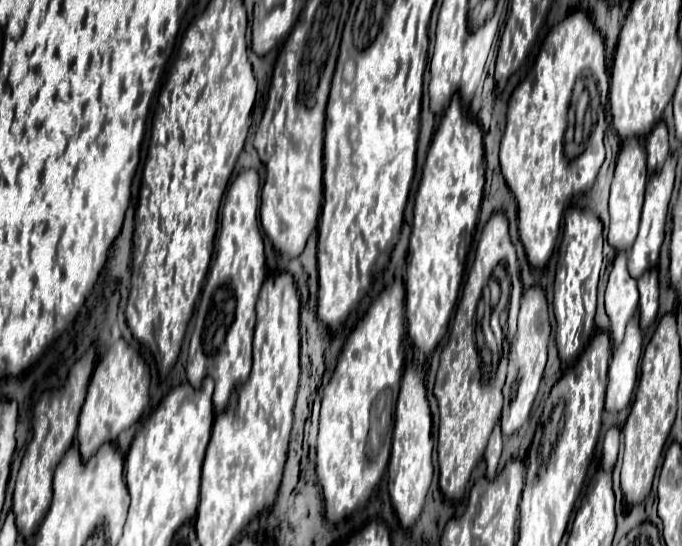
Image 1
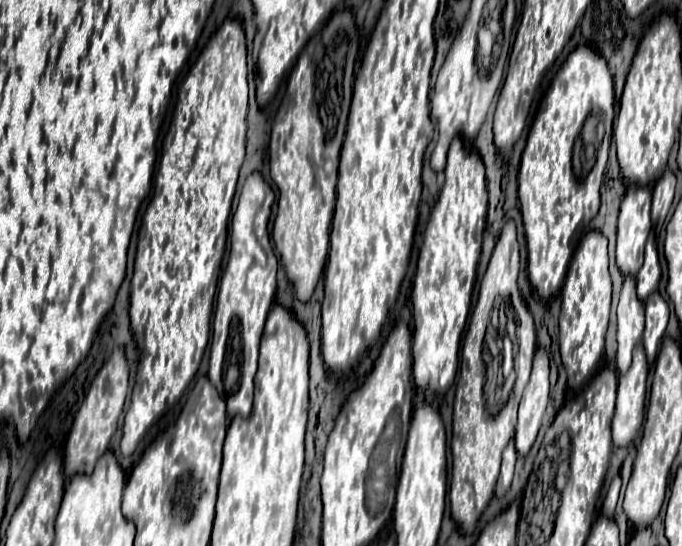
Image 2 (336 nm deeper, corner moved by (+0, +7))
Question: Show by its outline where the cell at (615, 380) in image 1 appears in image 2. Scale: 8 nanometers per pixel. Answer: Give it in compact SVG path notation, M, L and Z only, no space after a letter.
M642 345L634 347L634 357L628 373L618 379L616 413L612 421L612 439L616 447L626 447L642 427L646 403L646 377L648 363Z

